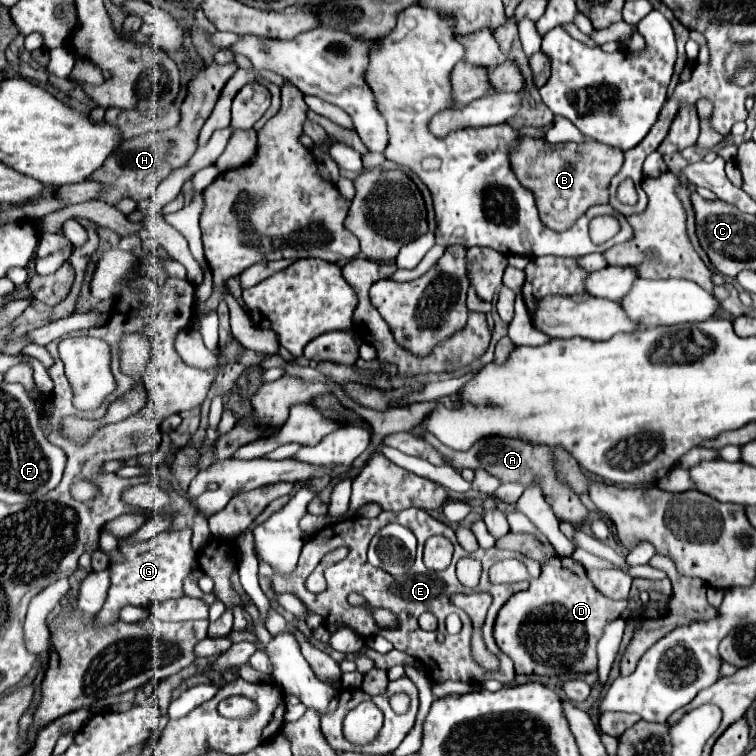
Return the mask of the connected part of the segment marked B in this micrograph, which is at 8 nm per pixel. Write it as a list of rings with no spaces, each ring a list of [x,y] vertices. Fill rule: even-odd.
[[[526,136],[520,142],[516,154],[512,154],[512,168],[516,172],[516,178],[536,196],[540,220],[558,232],[570,228],[576,218],[590,206],[608,204],[608,184],[612,176],[620,172],[622,162],[622,150],[592,138],[584,142],[564,142],[550,146],[544,144],[542,138]]]

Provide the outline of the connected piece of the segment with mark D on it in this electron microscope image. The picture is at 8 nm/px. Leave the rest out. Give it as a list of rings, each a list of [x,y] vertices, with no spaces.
[[[550,556],[542,564],[542,574],[530,580],[530,588],[516,592],[498,612],[494,636],[502,652],[514,660],[518,674],[590,674],[598,670],[596,644],[604,634],[604,626],[620,618],[626,608],[628,598],[612,600],[604,596],[590,582],[580,562]]]

